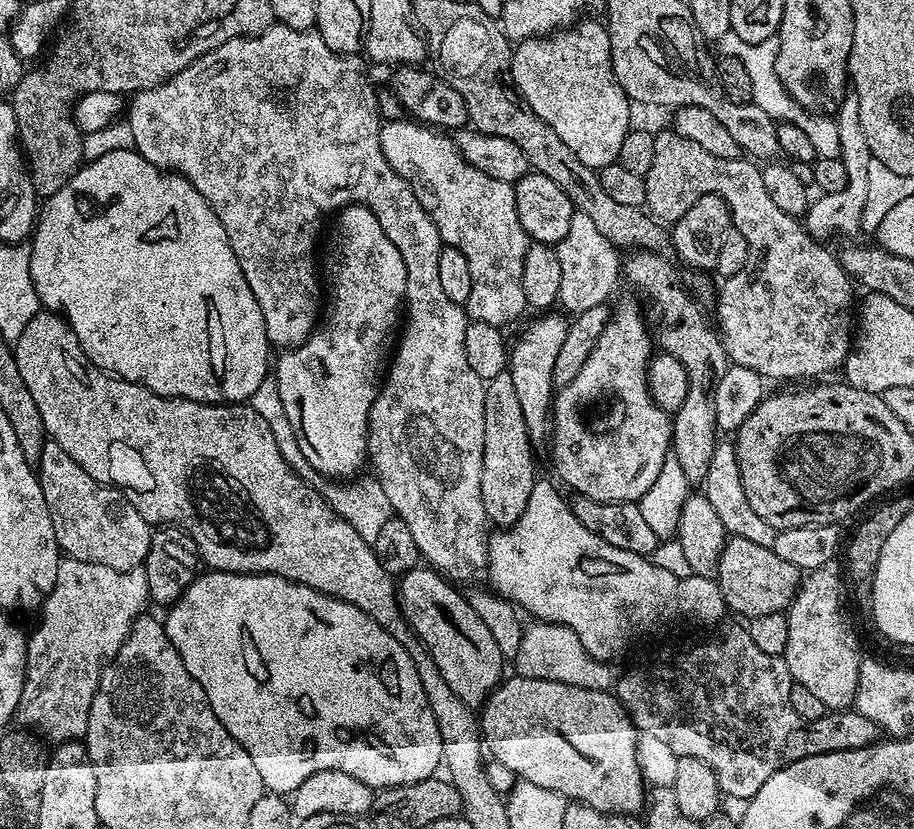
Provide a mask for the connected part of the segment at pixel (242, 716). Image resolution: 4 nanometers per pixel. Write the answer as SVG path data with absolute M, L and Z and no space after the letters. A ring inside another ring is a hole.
M205 571L196 577L195 582L180 595L167 609L168 617L163 617L164 633L170 638L174 650L182 658L190 678L202 686L210 702L210 710L218 714L218 722L250 754L258 775L262 777L265 789L272 794L291 794L318 770L342 770L366 782L373 790L397 788L403 784L417 784L433 779L436 771L441 771L444 755L442 754L442 734L438 734L438 722L434 722L434 710L430 710L426 690L418 678L416 663L408 657L402 645L397 644L393 636L378 626L371 616L358 610L358 606L342 602L333 596L322 594L310 586L290 582L281 576L261 576L259 574L237 574L235 572Z

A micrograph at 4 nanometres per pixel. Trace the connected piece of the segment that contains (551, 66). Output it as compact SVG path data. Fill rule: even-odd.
M596 18L584 19L549 35L519 41L512 53L512 82L519 88L530 110L534 110L534 114L538 114L538 118L542 118L542 122L546 122L546 126L550 126L550 130L554 130L554 134L558 134L558 138L570 146L574 158L599 170L617 163L623 139L634 124L634 108L616 81L607 27L601 21L599 24Z

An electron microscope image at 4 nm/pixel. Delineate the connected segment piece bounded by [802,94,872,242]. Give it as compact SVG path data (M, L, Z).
M854 94L844 97L844 101L840 103L840 109L834 114L834 119L838 130L838 142L840 143L838 155L842 166L846 166L846 186L842 186L842 190L838 190L838 194L817 195L809 203L808 211L802 217L802 223L804 229L808 231L808 235L819 242L828 242L831 236L848 236L844 238L852 238L855 237L852 236L855 232L859 233L861 231L862 210L866 210L866 193L870 186L872 151L870 150L870 142L866 142L866 134L862 134L862 118L858 118L858 98Z

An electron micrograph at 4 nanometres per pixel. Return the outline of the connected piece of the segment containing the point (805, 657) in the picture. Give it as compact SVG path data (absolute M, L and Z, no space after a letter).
M815 568L801 579L796 597L786 609L788 625L783 657L787 675L795 683L806 686L829 710L842 712L855 705L862 653L848 633L844 608L840 605L840 576L834 569Z

